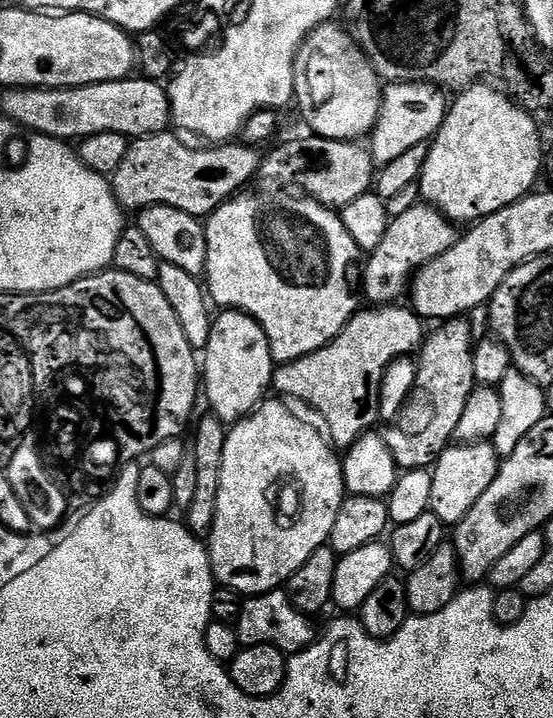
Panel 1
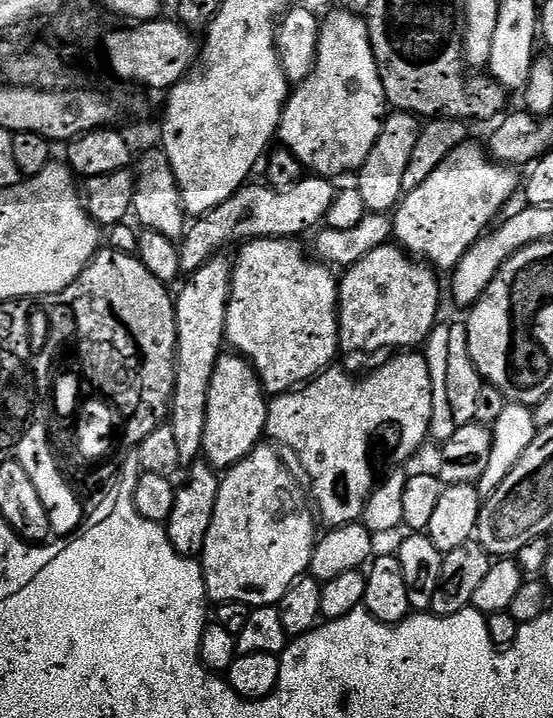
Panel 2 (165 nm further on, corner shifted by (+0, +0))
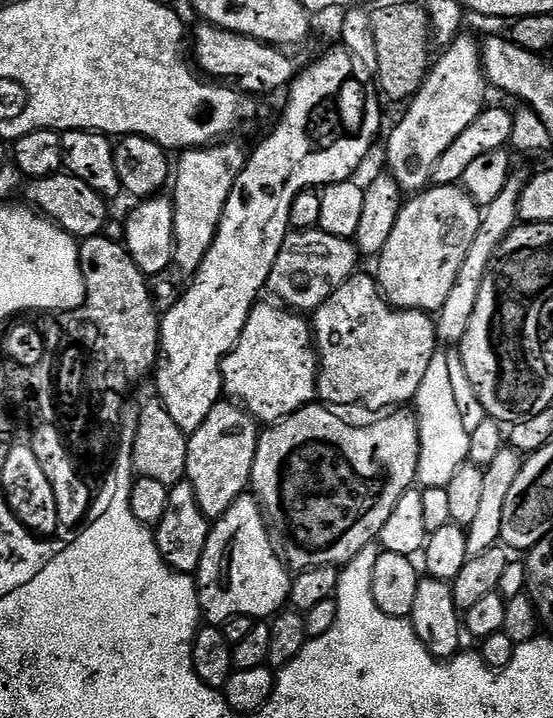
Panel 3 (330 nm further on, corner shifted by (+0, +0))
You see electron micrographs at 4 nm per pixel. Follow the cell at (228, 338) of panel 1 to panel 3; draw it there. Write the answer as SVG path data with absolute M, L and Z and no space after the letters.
M221 402L206 414L206 422L188 437L187 480L194 486L198 506L209 522L215 522L230 510L240 496L249 491L256 447L260 441L257 421L235 402Z

